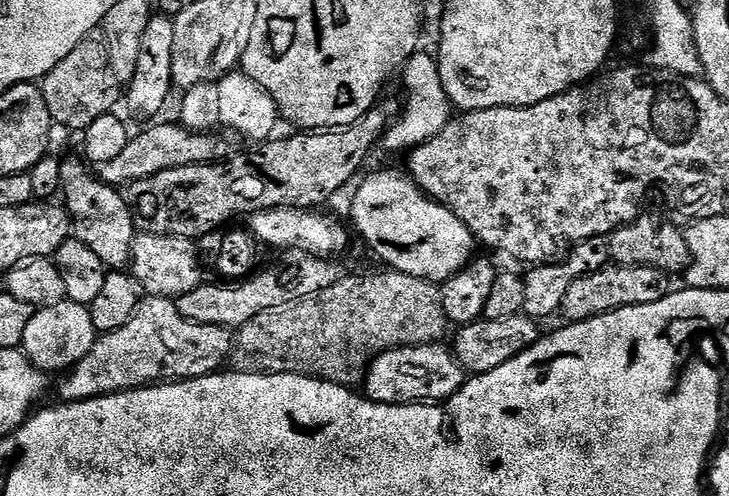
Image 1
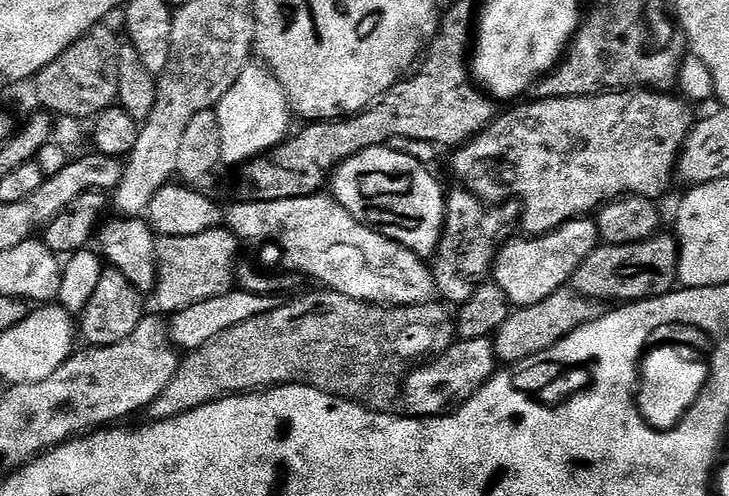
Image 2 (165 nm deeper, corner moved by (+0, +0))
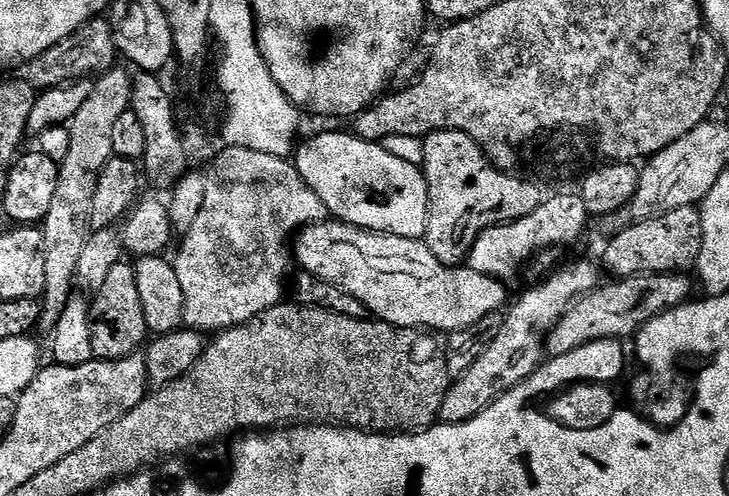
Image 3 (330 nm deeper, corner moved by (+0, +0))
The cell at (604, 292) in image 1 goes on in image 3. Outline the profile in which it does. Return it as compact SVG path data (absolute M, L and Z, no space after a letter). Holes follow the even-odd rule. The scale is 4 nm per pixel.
M695 207L670 210L649 220L638 220L615 234L617 236L604 248L602 261L603 267L613 272L613 277L645 276L648 272L683 273L695 265L700 253L700 213Z

